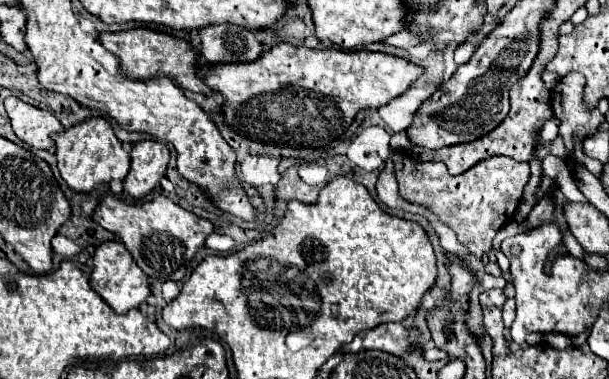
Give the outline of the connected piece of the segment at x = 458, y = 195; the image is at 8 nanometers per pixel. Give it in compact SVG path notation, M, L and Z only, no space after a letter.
M393 151L393 163L401 197L429 207L455 231L459 243L463 243L477 259L491 249L495 233L511 223L511 217L521 201L523 187L529 181L529 163L519 163L511 157L489 157L457 177L449 175L445 163L421 163L399 151Z

